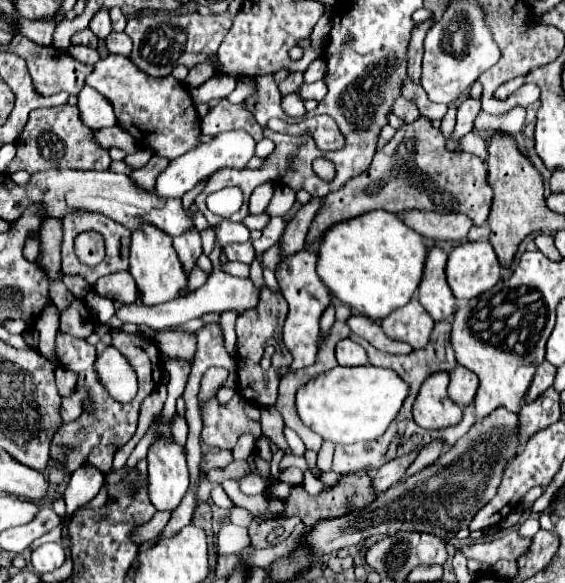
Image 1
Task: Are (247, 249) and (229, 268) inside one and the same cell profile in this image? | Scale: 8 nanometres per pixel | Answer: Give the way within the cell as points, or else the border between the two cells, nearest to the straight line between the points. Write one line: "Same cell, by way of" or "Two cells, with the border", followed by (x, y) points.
Two cells, with the border (229, 261), (238, 261), (250, 265)

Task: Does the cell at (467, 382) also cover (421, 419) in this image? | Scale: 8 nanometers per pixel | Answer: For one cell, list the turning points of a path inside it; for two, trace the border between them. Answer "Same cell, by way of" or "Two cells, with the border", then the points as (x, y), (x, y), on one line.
Two cells, with the border (449, 373), (449, 397), (458, 406), (463, 407)

